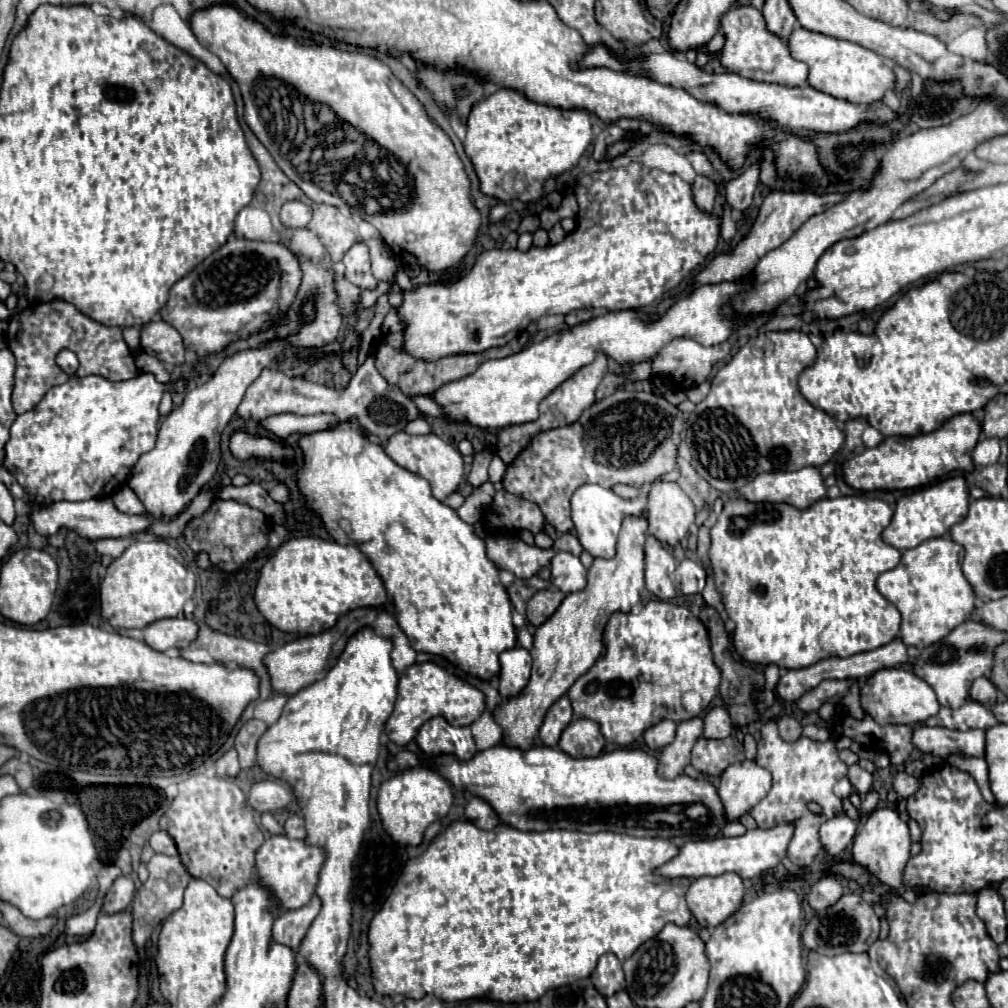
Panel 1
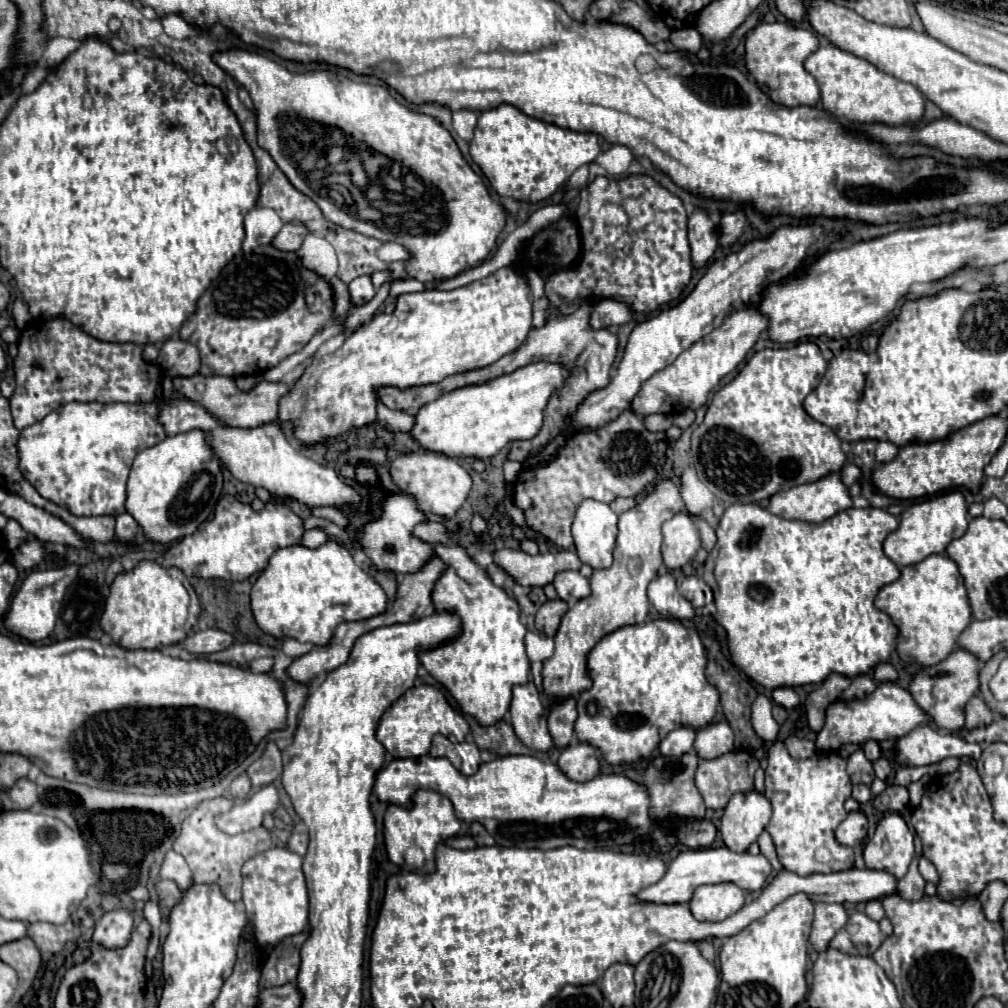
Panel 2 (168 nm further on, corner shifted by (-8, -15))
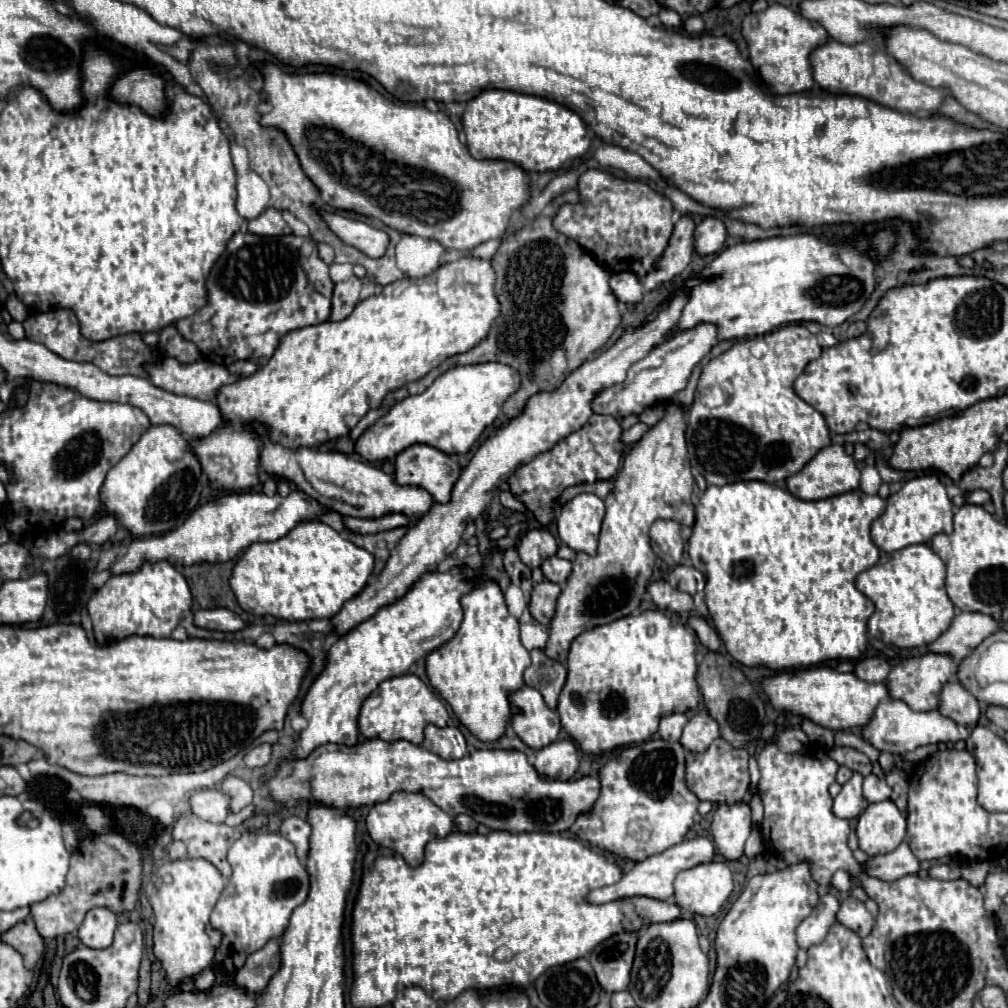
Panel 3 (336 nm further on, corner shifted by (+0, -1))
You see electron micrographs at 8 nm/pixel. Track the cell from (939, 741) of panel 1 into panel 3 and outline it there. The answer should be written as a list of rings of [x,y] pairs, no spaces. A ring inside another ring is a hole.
[[[884,700],[880,706],[876,706],[870,722],[862,726],[862,736],[866,742],[870,742],[878,750],[886,750],[892,754],[904,754],[910,750],[916,750],[918,746],[926,744],[938,744],[938,742],[958,742],[966,740],[970,736],[966,726],[960,726],[952,722],[950,718],[940,718],[936,710],[928,712],[914,712],[900,700]]]

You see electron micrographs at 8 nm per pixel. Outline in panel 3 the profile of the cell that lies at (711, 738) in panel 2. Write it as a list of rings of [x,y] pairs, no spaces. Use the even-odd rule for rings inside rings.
[[[696,714],[684,726],[680,744],[684,746],[684,750],[704,752],[712,744],[712,740],[716,740],[718,736],[720,736],[720,730],[716,722],[708,714]]]

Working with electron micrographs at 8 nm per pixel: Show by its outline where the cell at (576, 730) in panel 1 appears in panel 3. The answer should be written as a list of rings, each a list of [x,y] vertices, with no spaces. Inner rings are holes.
[[[556,740],[534,756],[534,768],[550,780],[570,780],[578,768],[578,752],[570,740]]]

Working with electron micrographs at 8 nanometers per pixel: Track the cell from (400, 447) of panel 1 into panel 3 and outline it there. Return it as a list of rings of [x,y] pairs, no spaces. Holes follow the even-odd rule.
[[[414,444],[396,456],[396,480],[400,484],[424,486],[436,502],[448,502],[460,466],[448,454],[428,446]]]

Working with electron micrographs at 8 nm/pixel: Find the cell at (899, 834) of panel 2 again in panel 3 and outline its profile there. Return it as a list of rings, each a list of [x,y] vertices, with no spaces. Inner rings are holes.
[[[892,800],[868,804],[860,814],[856,836],[860,848],[868,856],[892,852],[906,836],[906,818]]]

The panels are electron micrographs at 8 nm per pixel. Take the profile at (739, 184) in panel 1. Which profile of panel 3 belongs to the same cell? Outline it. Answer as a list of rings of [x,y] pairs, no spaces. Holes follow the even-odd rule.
[[[704,218],[694,230],[694,252],[698,256],[710,256],[724,248],[726,228],[716,218]]]

